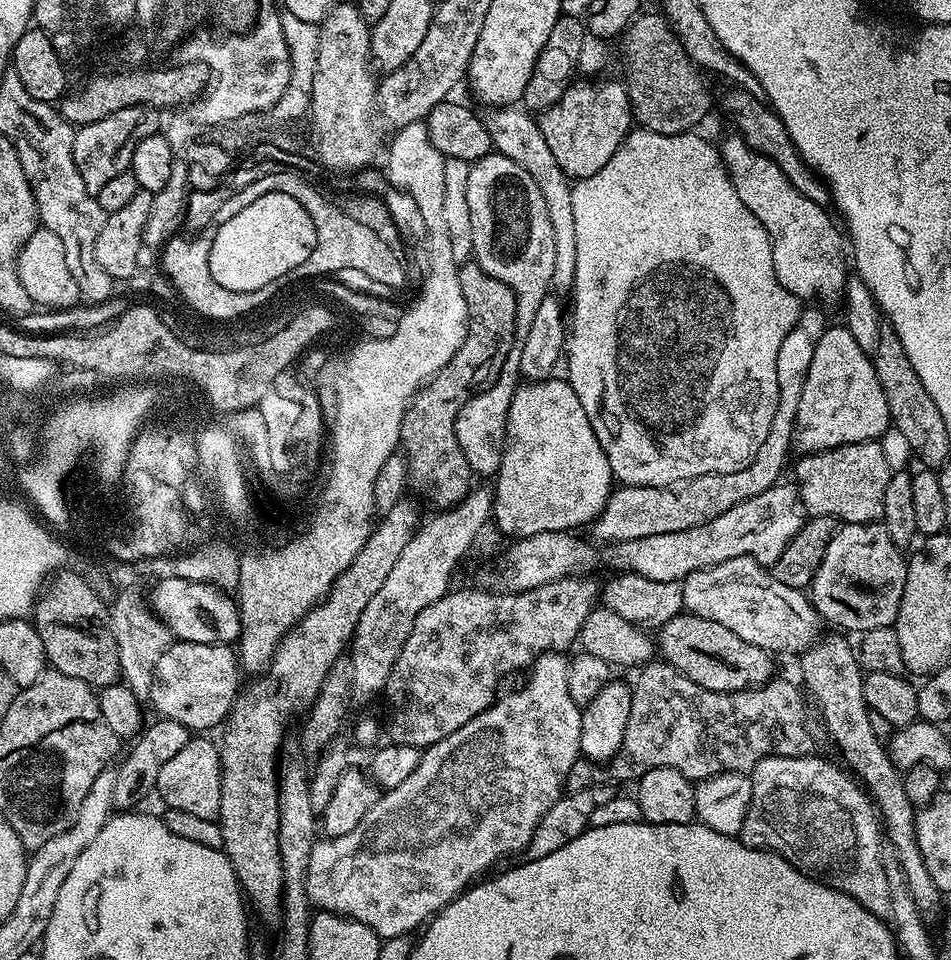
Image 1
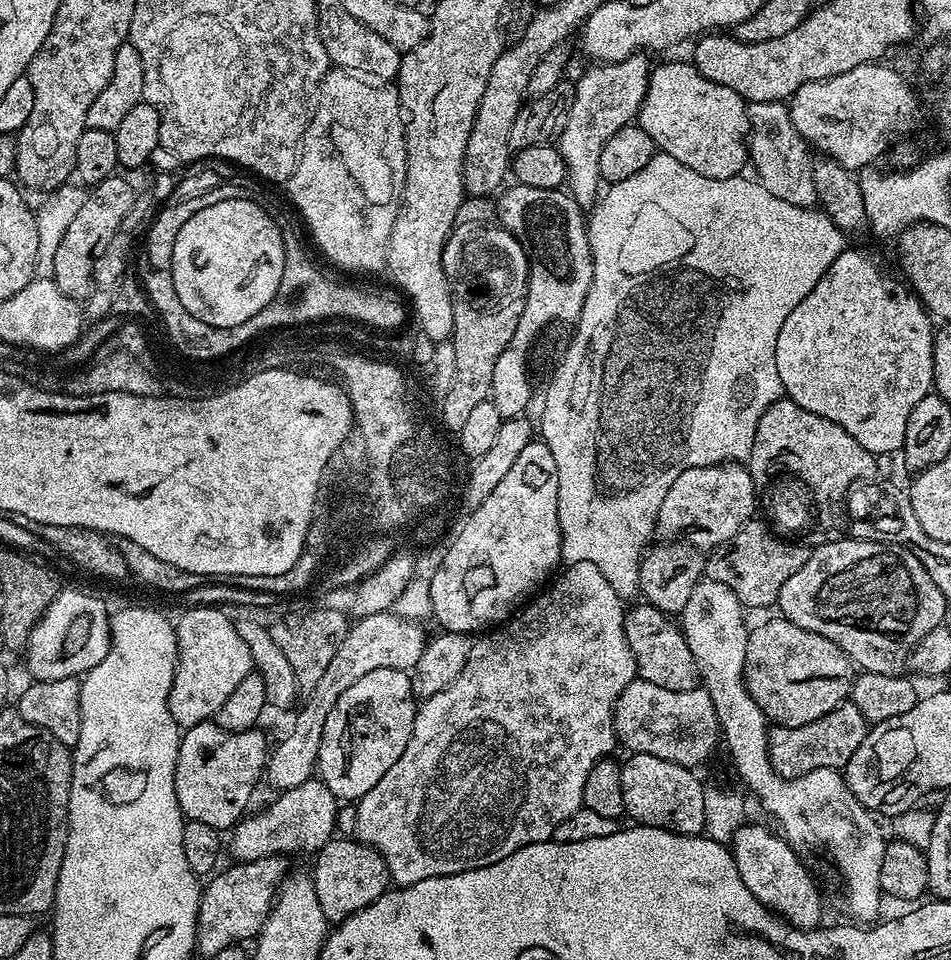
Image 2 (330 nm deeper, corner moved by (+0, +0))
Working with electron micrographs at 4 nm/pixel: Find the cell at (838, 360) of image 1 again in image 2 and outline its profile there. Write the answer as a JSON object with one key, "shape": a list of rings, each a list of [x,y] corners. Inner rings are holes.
{"shape":[[[846,250],[842,254],[838,254],[838,258],[834,258],[834,262],[828,267],[826,274],[822,274],[822,278],[818,278],[814,290],[810,290],[810,294],[806,294],[806,298],[802,298],[802,302],[798,302],[798,306],[794,306],[794,310],[790,310],[790,318],[786,318],[786,322],[782,322],[782,330],[778,330],[776,365],[778,366],[778,378],[782,378],[783,395],[787,399],[793,400],[798,406],[802,406],[802,410],[810,410],[814,414],[842,426],[842,430],[846,430],[846,434],[850,434],[866,451],[873,454],[896,454],[903,449],[906,438],[906,422],[910,422],[910,410],[914,410],[914,406],[918,406],[918,402],[922,402],[922,398],[926,398],[934,388],[932,383],[934,320],[919,299],[910,294],[907,287],[904,288],[896,288],[895,282],[866,253]]]}

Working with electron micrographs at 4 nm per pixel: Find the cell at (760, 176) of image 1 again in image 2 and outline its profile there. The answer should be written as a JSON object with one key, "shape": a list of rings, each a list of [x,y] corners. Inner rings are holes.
{"shape":[[[676,60],[673,64],[660,64],[651,69],[648,89],[638,113],[638,123],[659,151],[670,154],[690,170],[711,180],[721,180],[743,173],[749,163],[746,137],[749,134],[749,105],[730,86],[706,78],[691,62]]]}

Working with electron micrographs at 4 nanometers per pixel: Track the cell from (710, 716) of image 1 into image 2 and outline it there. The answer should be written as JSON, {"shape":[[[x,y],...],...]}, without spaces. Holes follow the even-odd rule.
{"shape":[[[851,702],[839,704],[830,714],[818,718],[814,722],[806,722],[806,726],[797,728],[773,727],[768,733],[768,757],[779,776],[793,780],[799,776],[810,774],[819,768],[843,769],[850,762],[854,750],[862,746],[862,738],[866,738],[870,725],[863,714]]]}

